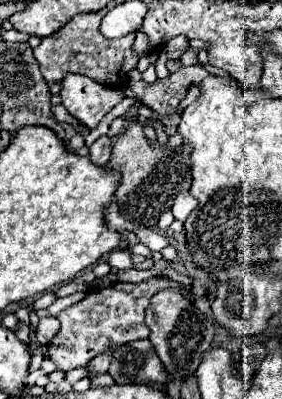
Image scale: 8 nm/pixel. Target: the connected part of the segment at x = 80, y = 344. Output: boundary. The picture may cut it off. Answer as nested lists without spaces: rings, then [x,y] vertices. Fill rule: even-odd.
[[[148,279],[142,283],[118,281],[116,285],[88,291],[82,301],[58,313],[62,327],[48,345],[48,355],[54,361],[56,369],[70,371],[76,367],[84,367],[92,357],[104,353],[108,347],[120,347],[136,339],[146,339],[150,335],[150,329],[144,325],[144,311],[152,295],[164,287],[176,287],[182,289],[184,295],[190,295],[190,287],[182,287],[180,283],[166,279]]]

